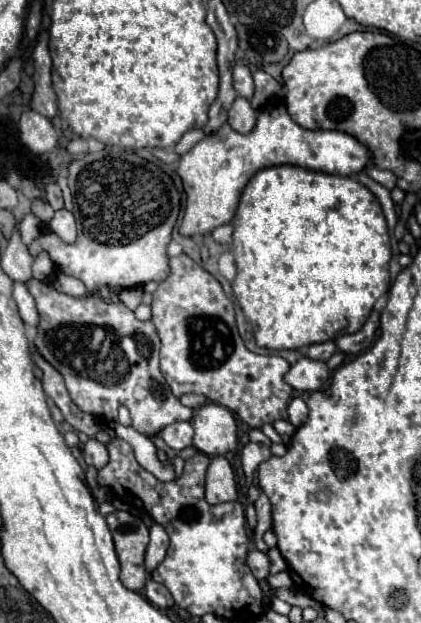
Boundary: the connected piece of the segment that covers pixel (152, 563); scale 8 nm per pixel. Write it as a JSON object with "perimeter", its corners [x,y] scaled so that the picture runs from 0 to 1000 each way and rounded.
{"perimeter":[[[363,839],[363,846],[359,846],[359,868],[354,868],[349,888],[344,888],[344,917],[349,920],[363,920],[363,913],[373,913],[373,907],[392,897],[397,878],[401,878],[397,856],[387,852],[382,843]]]}

